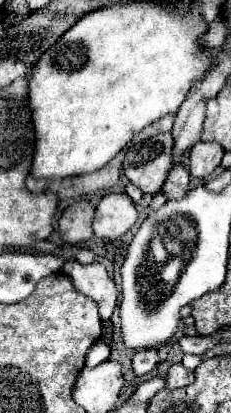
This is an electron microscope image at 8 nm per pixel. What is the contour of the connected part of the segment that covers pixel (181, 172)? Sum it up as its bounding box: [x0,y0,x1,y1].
[161,164,189,200]

